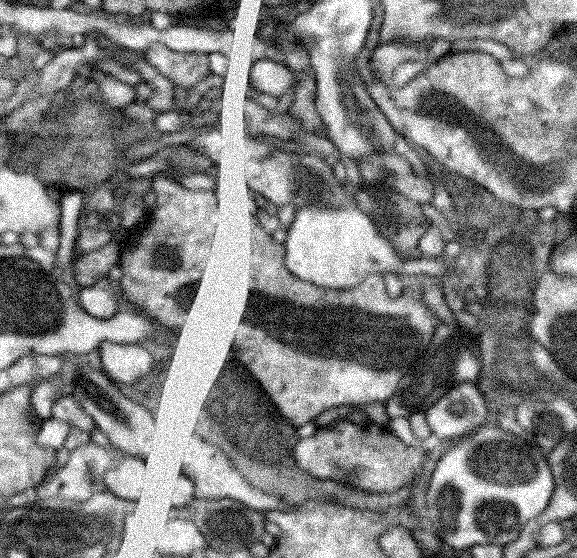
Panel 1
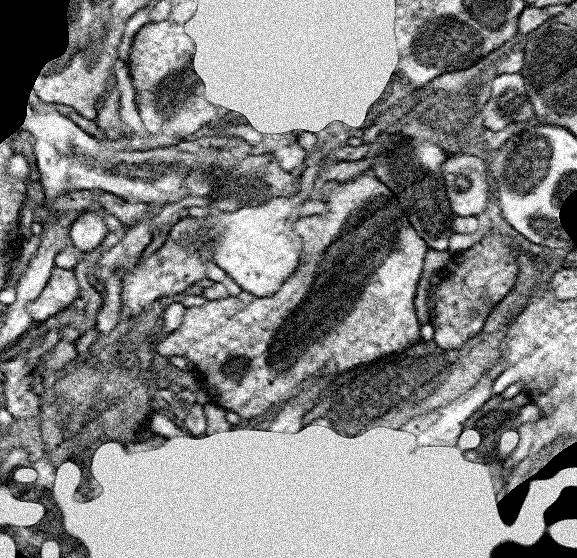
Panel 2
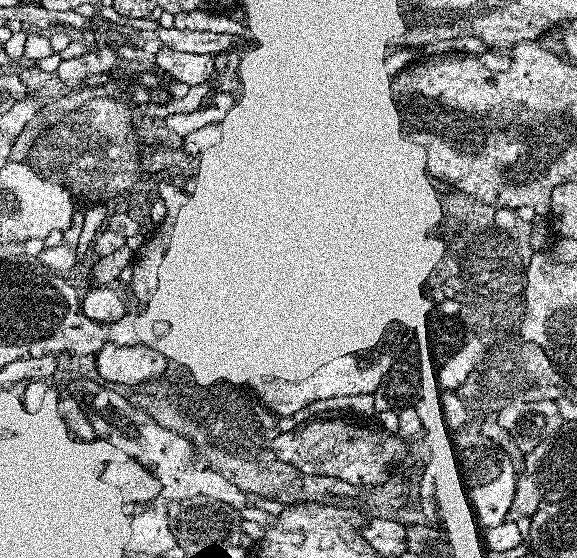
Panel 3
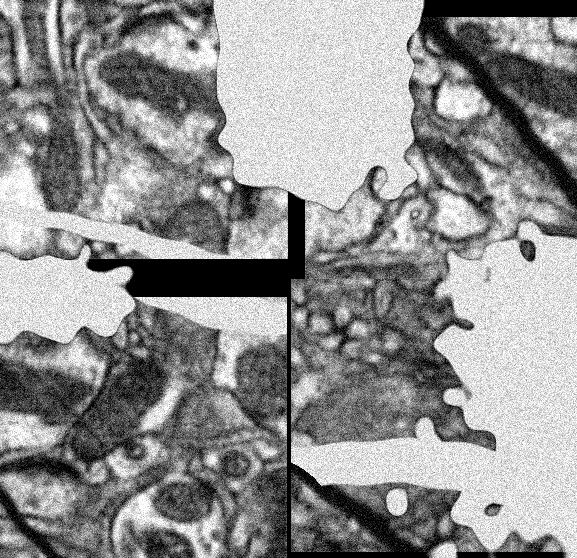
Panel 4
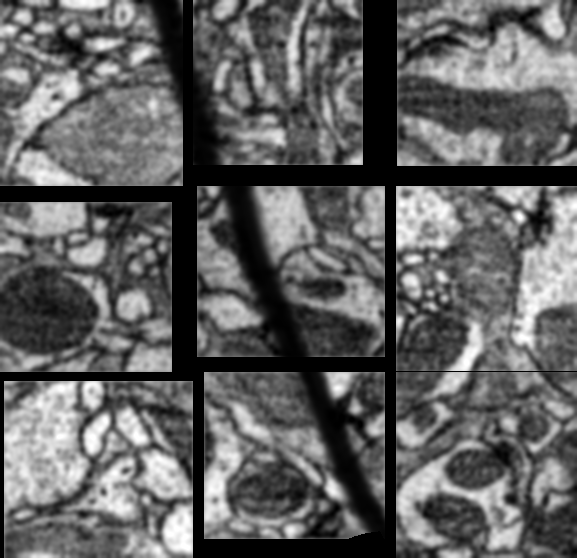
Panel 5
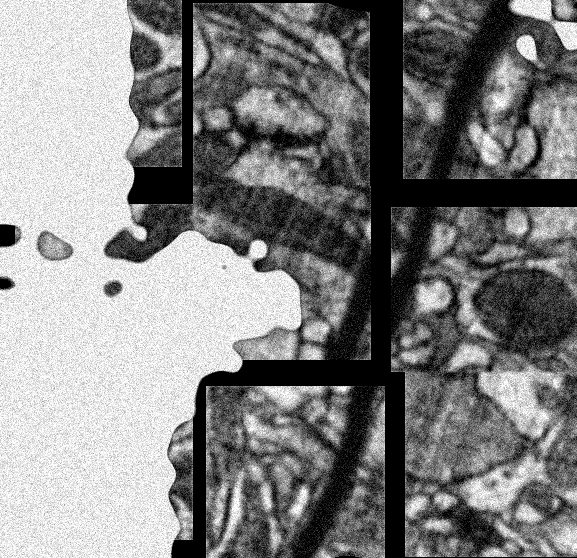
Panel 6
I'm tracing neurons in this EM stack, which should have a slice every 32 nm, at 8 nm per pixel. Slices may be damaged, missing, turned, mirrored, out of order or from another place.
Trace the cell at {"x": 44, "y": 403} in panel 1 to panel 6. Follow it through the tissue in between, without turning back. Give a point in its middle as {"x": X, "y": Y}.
{"x": 515, "y": 224}

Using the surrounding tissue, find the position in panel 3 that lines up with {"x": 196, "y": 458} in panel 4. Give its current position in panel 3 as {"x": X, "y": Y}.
{"x": 492, "y": 418}

